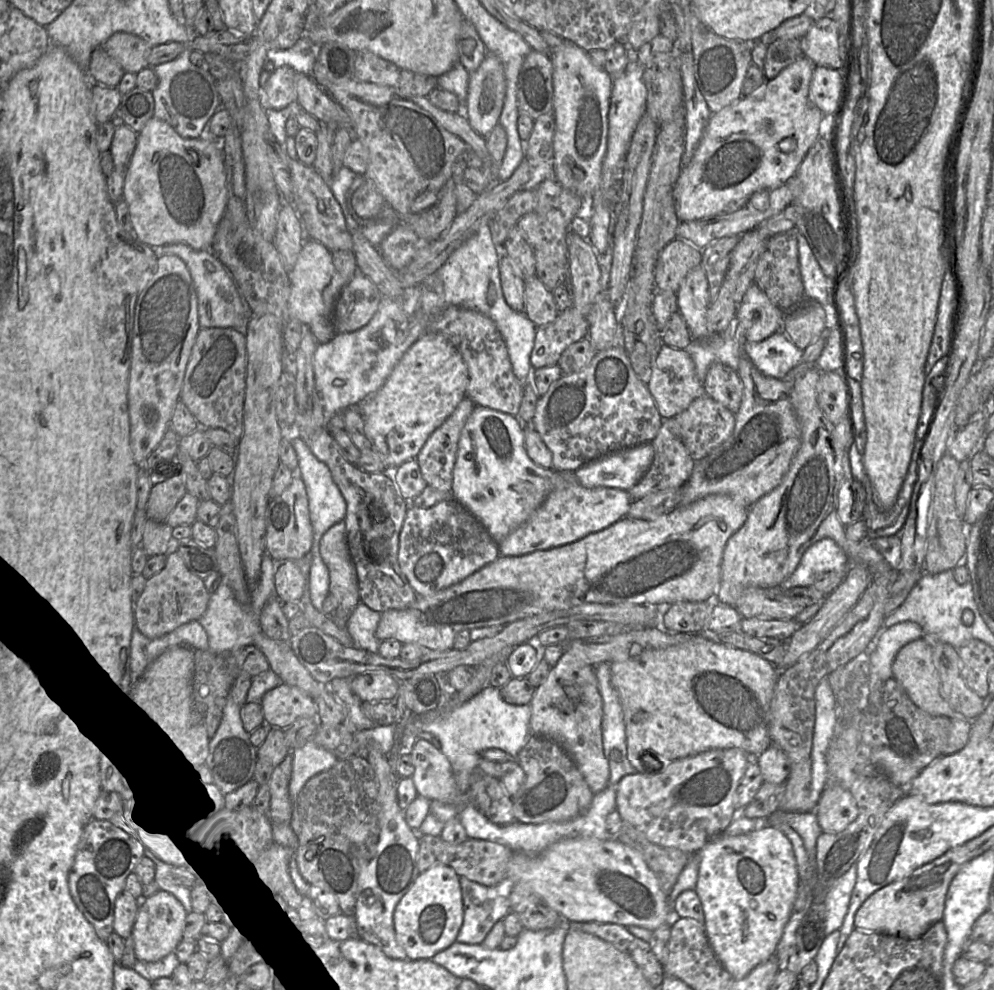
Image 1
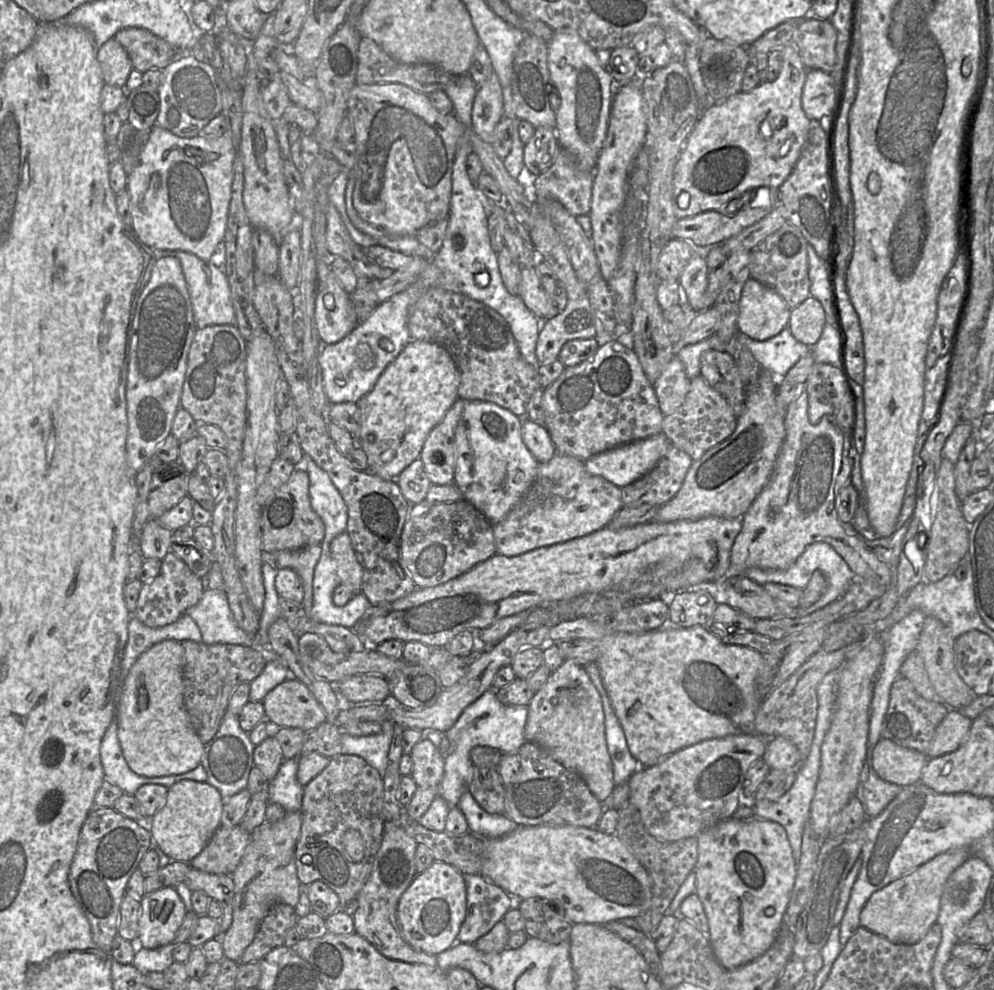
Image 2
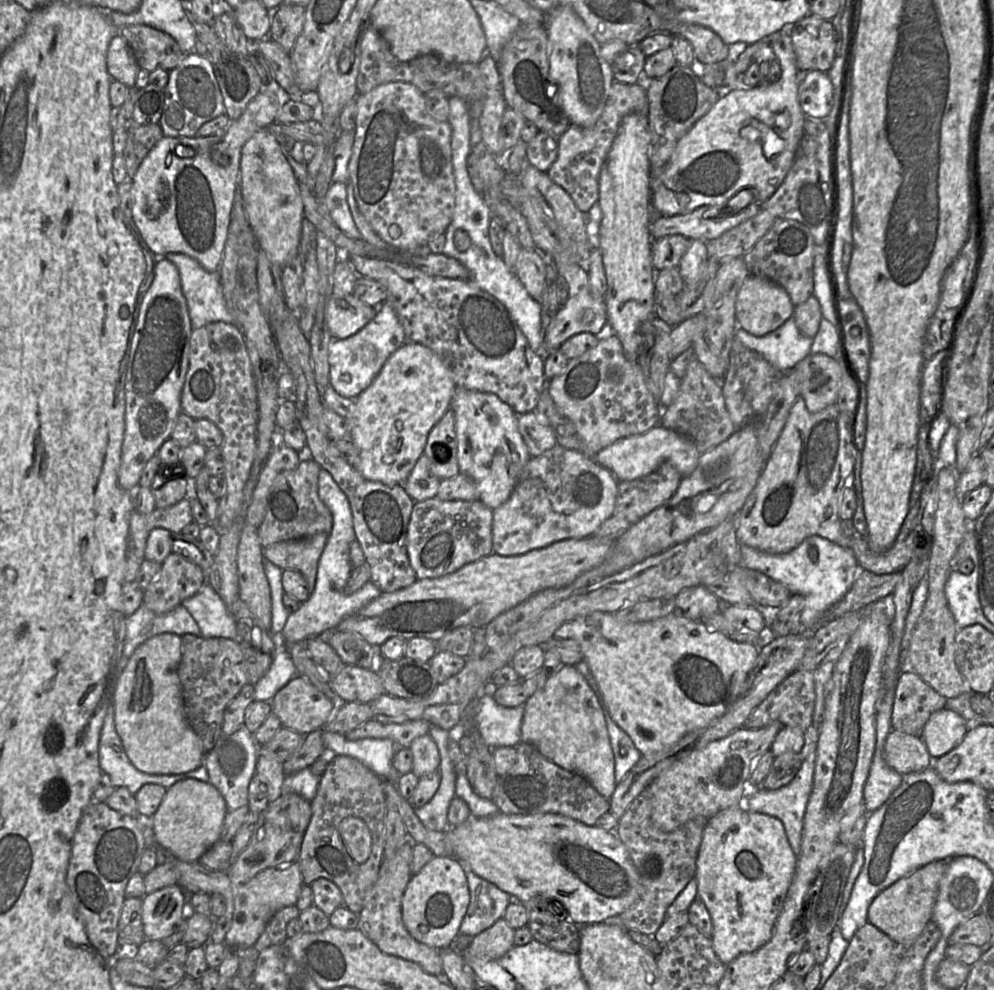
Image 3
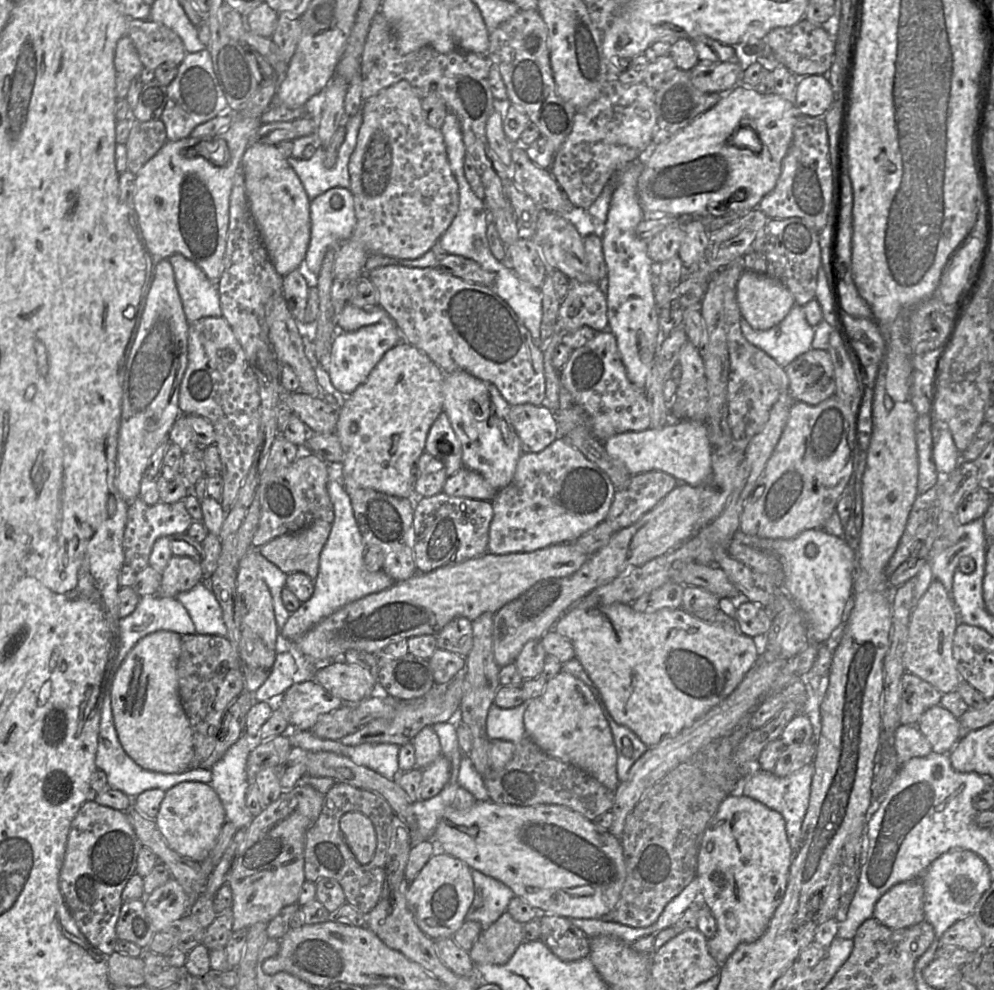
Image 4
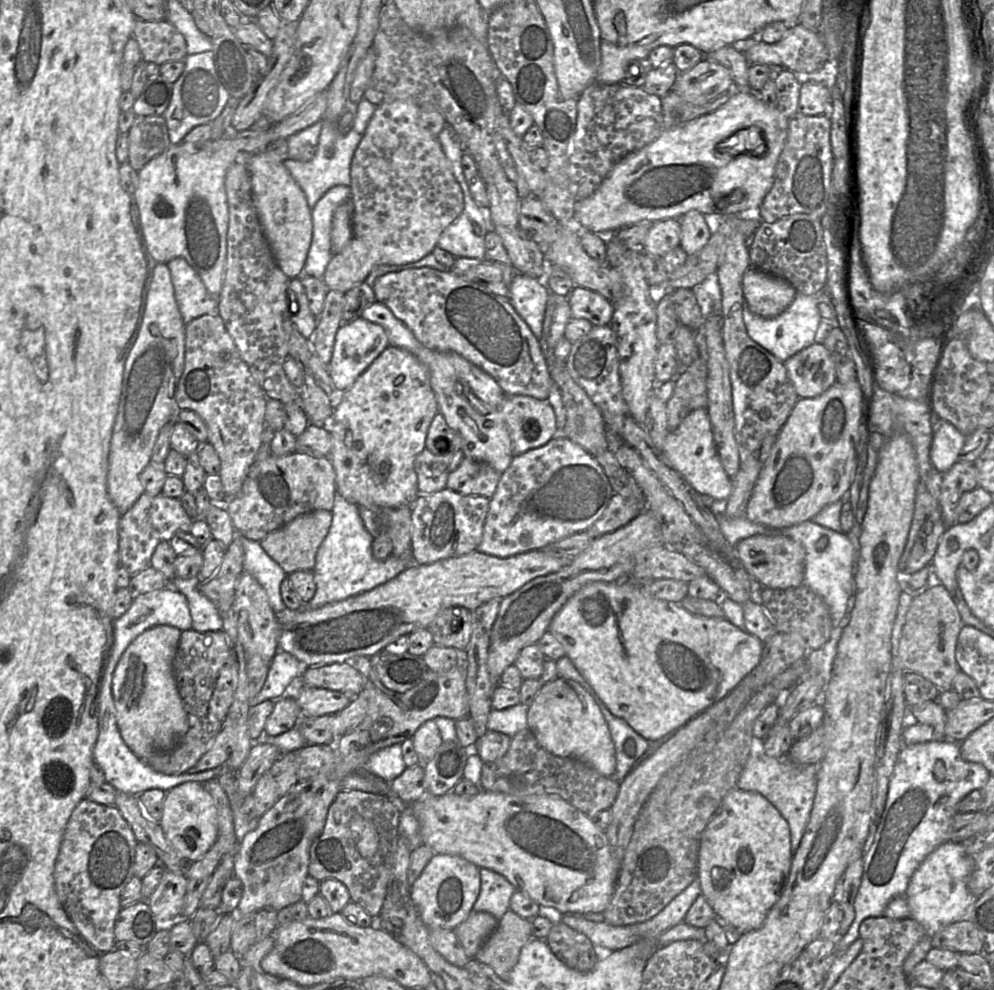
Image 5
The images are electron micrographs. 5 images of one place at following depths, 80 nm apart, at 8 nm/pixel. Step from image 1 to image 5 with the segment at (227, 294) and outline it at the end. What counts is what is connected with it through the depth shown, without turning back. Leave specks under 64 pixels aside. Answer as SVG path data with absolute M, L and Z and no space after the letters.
M174 258L166 264L185 324L202 315L219 315L218 299L209 294L200 276L184 258Z

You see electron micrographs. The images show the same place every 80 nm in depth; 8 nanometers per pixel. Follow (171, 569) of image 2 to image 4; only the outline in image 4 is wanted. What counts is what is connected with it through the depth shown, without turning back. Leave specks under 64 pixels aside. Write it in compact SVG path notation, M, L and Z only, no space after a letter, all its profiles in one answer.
M172 555L162 571L162 581L158 594L176 597L179 593L192 589L203 581L201 563L185 556Z

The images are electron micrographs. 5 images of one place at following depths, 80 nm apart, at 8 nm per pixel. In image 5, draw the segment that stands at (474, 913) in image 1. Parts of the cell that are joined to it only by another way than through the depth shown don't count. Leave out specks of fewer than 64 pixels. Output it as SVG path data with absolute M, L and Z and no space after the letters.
M487 868L480 869L480 891L472 907L473 912L488 912L500 920L509 909L515 887L501 874Z

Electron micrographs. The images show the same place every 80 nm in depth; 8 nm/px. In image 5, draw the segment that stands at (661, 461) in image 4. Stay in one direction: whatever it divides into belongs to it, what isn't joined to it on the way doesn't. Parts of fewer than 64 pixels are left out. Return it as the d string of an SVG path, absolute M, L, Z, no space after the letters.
M705 408L691 411L676 429L670 430L664 437L660 450L668 464L701 496L709 496L715 501L728 499L733 488L732 478L726 473L717 453L711 423Z

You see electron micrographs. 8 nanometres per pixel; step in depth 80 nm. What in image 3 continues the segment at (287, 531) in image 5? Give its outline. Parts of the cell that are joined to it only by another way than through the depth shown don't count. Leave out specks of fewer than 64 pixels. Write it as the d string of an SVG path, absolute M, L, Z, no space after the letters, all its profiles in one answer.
M318 533L297 540L281 541L265 547L263 555L282 570L300 572L312 593L316 585L318 563L327 540L327 534Z

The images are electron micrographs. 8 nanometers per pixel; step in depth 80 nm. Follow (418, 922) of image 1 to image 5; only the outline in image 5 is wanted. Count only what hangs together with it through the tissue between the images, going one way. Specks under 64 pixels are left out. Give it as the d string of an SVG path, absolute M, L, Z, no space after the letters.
M435 853L411 886L410 897L429 929L453 930L471 913L480 882L480 869L475 864L457 855Z

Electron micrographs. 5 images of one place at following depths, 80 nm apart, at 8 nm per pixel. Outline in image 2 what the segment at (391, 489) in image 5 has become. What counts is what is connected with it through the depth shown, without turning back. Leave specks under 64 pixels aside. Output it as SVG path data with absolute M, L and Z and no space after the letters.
M410 341L387 366L373 389L358 404L358 444L367 456L370 473L395 481L401 472L420 457L431 430L459 398L460 375L449 352L428 341Z

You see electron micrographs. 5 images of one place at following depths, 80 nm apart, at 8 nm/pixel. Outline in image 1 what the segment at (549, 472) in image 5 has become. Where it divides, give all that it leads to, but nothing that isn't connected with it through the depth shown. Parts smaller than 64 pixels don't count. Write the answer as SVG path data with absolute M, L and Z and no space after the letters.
M578 482L556 488L526 522L512 531L498 545L499 553L504 557L521 556L574 542L625 517L631 503L629 492L623 489L585 488Z

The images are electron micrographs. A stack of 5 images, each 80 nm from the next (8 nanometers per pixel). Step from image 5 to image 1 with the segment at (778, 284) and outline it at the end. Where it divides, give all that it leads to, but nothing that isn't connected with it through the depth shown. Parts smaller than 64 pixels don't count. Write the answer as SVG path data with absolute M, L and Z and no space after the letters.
M753 283L738 307L736 320L745 329L745 342L761 342L782 328L785 311Z

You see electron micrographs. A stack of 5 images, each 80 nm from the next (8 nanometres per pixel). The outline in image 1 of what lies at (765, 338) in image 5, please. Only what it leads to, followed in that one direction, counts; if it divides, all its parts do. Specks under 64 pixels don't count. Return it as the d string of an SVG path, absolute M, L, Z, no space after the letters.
M777 331L761 342L745 342L744 352L762 374L780 380L803 355L783 331Z

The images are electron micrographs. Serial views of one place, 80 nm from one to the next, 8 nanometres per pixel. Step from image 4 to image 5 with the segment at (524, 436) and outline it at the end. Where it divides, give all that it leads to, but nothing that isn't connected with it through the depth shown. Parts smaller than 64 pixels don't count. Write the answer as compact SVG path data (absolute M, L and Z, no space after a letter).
M506 396L501 407L514 456L536 449L555 438L556 415L550 403L531 396Z

